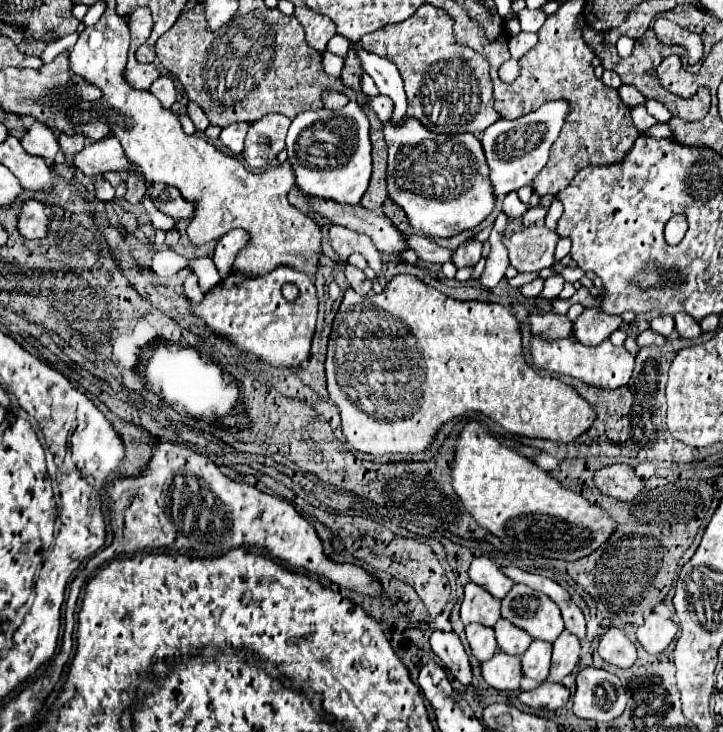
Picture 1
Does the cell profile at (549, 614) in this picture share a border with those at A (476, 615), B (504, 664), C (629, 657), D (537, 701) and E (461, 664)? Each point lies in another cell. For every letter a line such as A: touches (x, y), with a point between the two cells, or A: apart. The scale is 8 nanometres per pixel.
A: touches (500, 608)
B: apart
C: apart
D: apart
E: apart

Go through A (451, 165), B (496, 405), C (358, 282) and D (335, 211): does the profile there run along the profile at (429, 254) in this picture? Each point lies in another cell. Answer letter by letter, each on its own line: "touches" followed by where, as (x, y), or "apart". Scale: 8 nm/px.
A: touches (430, 237)
B: apart
C: apart
D: touches (406, 242)

